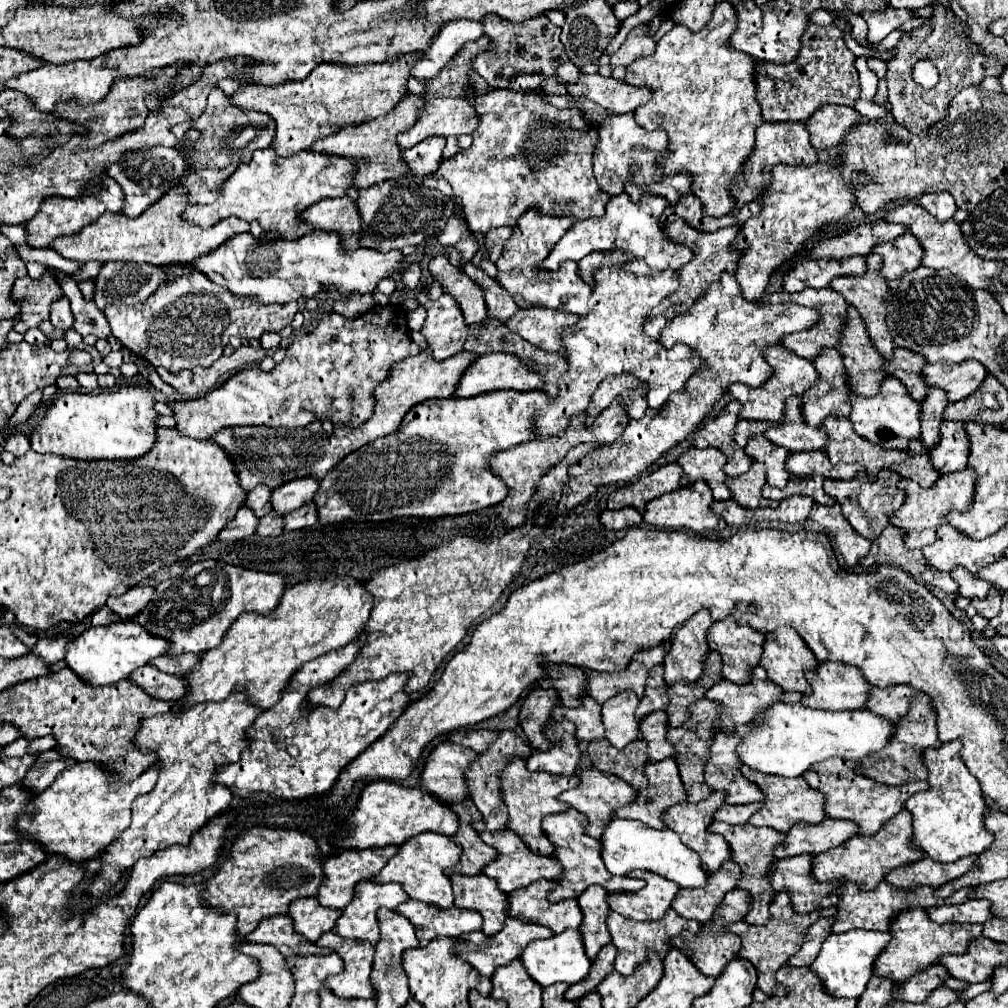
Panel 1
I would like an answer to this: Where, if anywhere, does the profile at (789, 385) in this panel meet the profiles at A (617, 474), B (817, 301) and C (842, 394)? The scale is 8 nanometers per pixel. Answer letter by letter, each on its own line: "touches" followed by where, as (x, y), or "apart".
A: touches (765, 380)
B: touches (794, 353)
C: touches (815, 382)

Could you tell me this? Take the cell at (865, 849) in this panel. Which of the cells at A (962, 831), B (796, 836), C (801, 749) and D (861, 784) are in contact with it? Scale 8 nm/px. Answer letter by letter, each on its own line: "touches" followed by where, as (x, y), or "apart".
A: touches (912, 833)
B: touches (835, 846)
C: apart
D: touches (880, 827)

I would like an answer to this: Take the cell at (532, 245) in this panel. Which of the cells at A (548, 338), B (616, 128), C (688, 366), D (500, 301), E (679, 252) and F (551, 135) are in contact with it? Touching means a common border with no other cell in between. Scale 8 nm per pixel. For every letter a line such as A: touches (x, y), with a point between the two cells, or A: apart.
A: touches (550, 308)
B: apart
C: touches (588, 302)
D: touches (507, 292)
E: touches (552, 249)
F: touches (544, 214)

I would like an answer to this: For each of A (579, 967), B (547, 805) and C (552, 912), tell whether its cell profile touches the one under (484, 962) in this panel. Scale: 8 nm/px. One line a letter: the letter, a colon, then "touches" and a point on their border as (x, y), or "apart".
A: touches (533, 940)
B: apart
C: touches (532, 922)

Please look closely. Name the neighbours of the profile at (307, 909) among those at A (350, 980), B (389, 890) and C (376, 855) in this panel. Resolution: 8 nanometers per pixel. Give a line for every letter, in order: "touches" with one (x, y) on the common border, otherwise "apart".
A: touches (323, 933)
B: touches (337, 920)
C: touches (325, 906)

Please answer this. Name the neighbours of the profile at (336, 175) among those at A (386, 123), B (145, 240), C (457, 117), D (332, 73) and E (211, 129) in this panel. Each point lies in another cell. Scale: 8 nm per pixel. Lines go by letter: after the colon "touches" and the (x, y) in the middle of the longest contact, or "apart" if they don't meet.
A: touches (341, 157)
B: touches (211, 226)
C: apart
D: touches (287, 156)
E: touches (234, 171)

